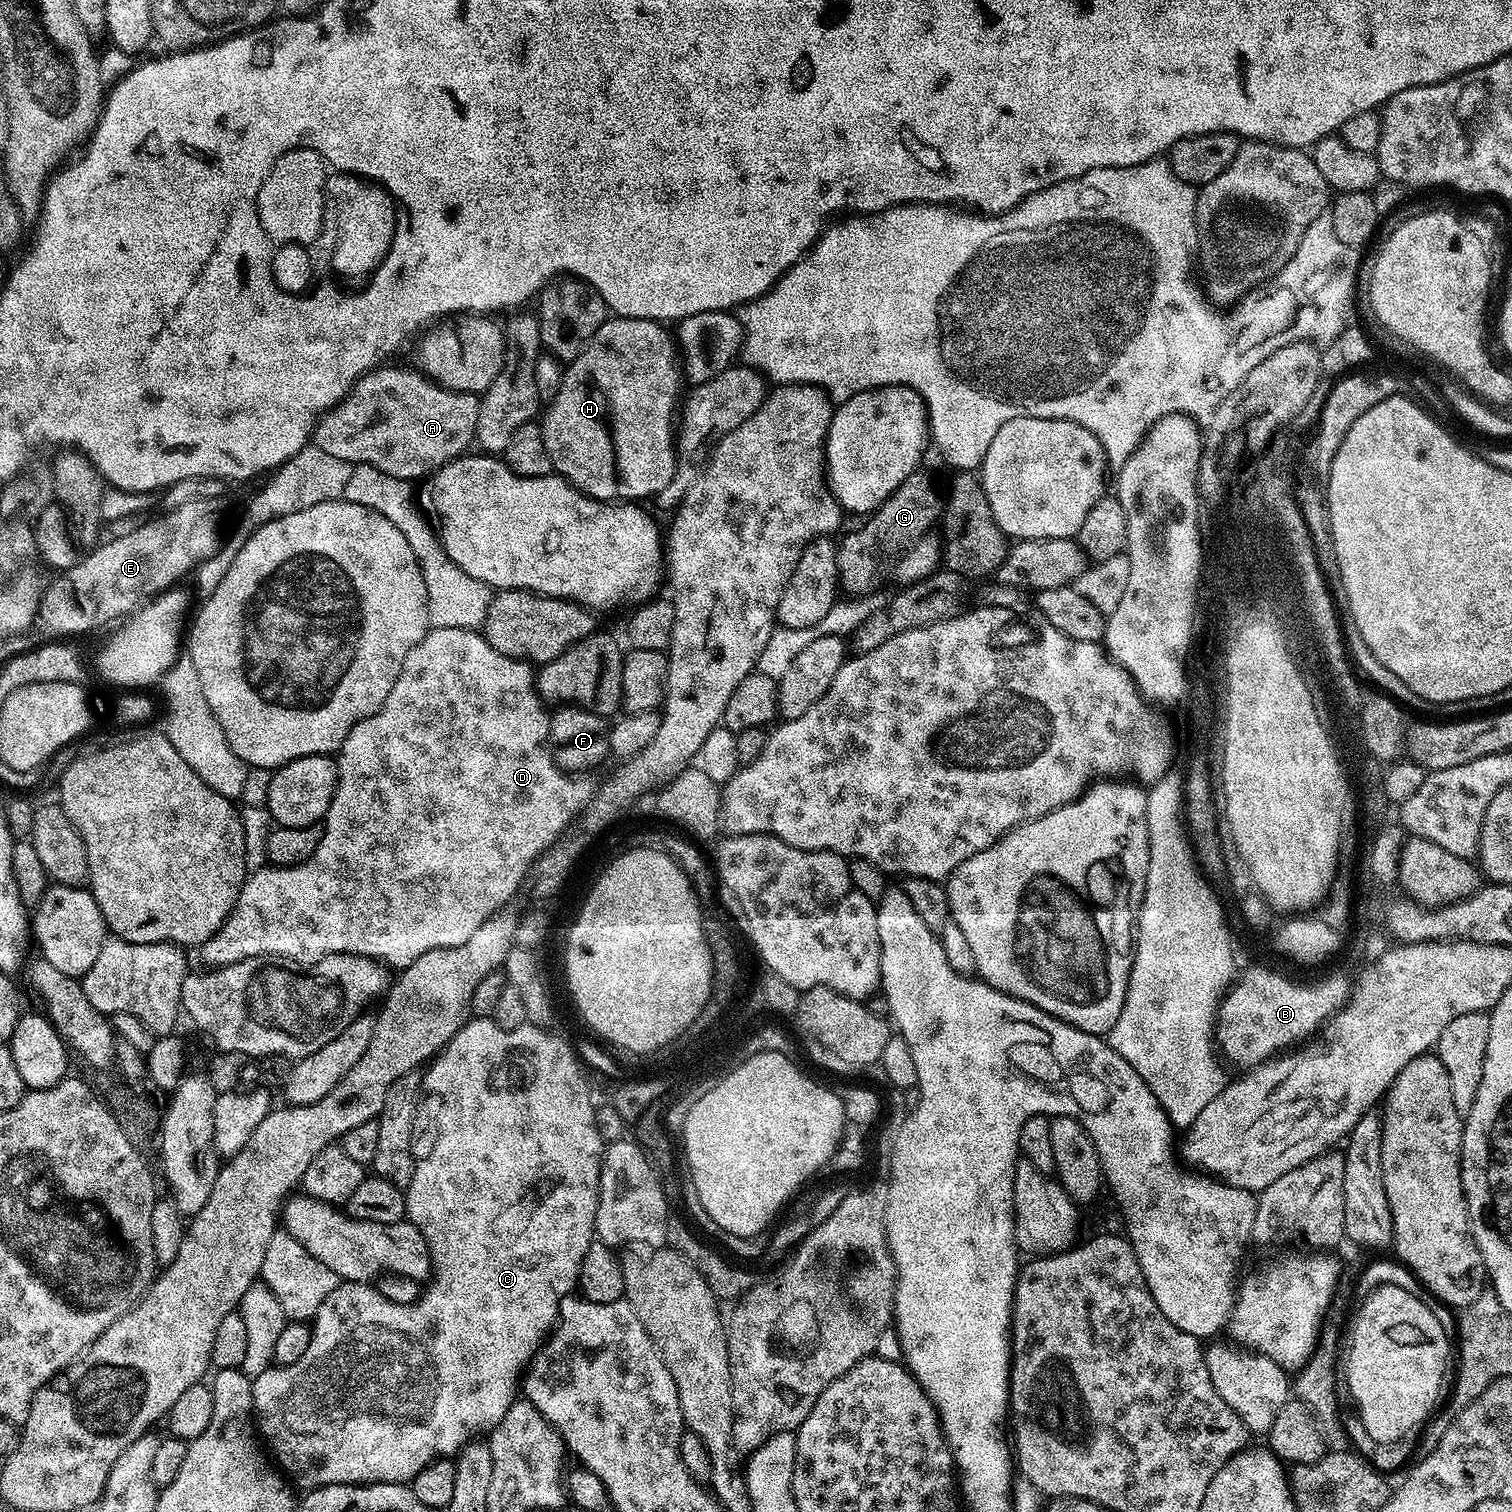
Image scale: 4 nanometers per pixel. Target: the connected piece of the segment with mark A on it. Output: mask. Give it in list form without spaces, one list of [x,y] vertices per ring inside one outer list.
[[[387,367],[373,368],[356,381],[343,400],[317,419],[310,440],[350,465],[374,466],[382,474],[416,482],[469,451],[480,402],[471,392],[455,392],[435,384],[415,367]]]

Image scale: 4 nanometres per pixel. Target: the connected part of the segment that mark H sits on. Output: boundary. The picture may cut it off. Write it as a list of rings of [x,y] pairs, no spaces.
[[[616,316],[608,319],[600,329],[592,335],[588,345],[586,345],[576,359],[571,361],[564,368],[564,377],[558,386],[556,396],[553,400],[547,401],[544,412],[544,420],[539,421],[540,434],[544,439],[546,454],[550,458],[553,469],[563,476],[573,488],[583,492],[585,496],[592,497],[593,500],[607,500],[616,502],[623,498],[628,502],[644,502],[647,496],[659,497],[660,491],[667,488],[668,484],[676,477],[676,446],[674,443],[674,421],[678,416],[678,405],[682,400],[680,392],[680,380],[682,384],[682,360],[678,355],[678,345],[673,333],[668,332],[663,323],[654,320],[639,320],[638,318],[626,318]]]

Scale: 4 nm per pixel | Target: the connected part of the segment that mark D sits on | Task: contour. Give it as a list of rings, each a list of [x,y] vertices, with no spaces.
[[[429,627],[428,633],[422,638],[422,642],[415,644],[406,654],[406,658],[400,667],[398,678],[394,682],[394,686],[390,690],[390,694],[383,706],[374,714],[370,714],[370,718],[362,718],[362,722],[358,722],[352,727],[350,734],[346,734],[346,738],[342,742],[338,753],[338,759],[336,760],[336,793],[330,802],[328,815],[322,821],[323,832],[317,849],[314,850],[308,860],[301,862],[301,864],[291,865],[288,868],[263,866],[253,871],[245,879],[244,884],[240,888],[240,896],[236,900],[236,905],[232,907],[230,914],[224,919],[224,924],[205,944],[199,945],[198,953],[200,952],[201,958],[208,963],[205,965],[212,968],[225,968],[227,964],[242,962],[246,958],[266,956],[269,958],[283,958],[285,961],[295,962],[297,965],[303,966],[314,964],[316,961],[321,960],[323,956],[329,956],[330,954],[350,954],[351,956],[368,956],[371,960],[379,960],[393,969],[396,967],[396,970],[402,970],[406,966],[410,966],[410,962],[414,962],[414,958],[422,958],[422,954],[426,954],[430,950],[449,948],[450,946],[462,946],[462,942],[466,942],[466,938],[470,938],[470,934],[474,934],[474,930],[478,930],[478,926],[482,926],[482,922],[489,920],[491,916],[501,911],[507,905],[504,903],[519,890],[520,883],[524,880],[524,875],[527,872],[529,875],[530,869],[535,865],[536,858],[548,851],[553,844],[560,840],[563,835],[561,828],[565,826],[564,822],[568,820],[573,812],[577,812],[580,804],[584,803],[584,797],[591,792],[591,782],[587,775],[566,773],[554,762],[552,749],[548,742],[549,713],[547,711],[544,712],[543,707],[545,708],[545,705],[536,692],[536,678],[533,665],[529,664],[527,660],[515,660],[506,654],[498,654],[498,650],[494,650],[494,646],[490,646],[490,642],[486,642],[486,638],[479,631],[470,628]]]

